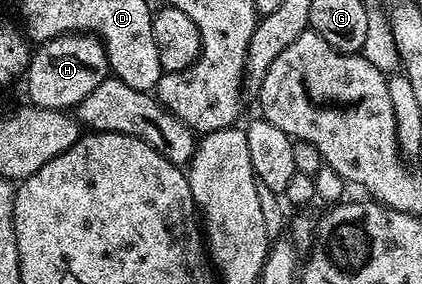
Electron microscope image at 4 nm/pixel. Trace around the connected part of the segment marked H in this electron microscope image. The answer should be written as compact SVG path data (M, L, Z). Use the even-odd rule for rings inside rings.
M65 33L51 41L41 42L30 54L30 64L26 67L24 82L29 104L37 109L73 110L106 77L111 76L110 64L101 41L89 33Z

